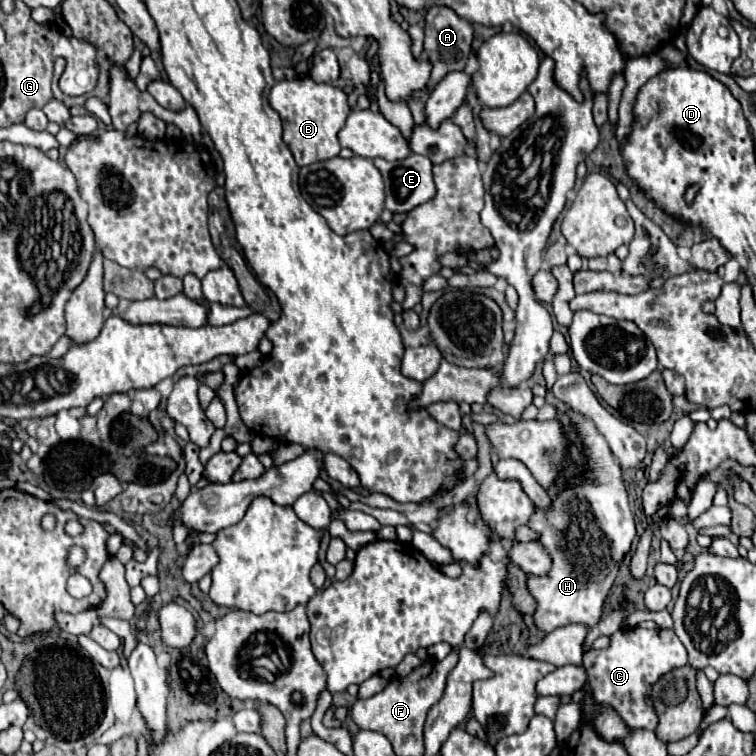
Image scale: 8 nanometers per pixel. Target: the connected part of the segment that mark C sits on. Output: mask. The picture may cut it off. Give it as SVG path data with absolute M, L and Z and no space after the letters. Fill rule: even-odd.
M626 627L616 631L610 637L610 645L606 649L590 649L584 653L584 667L588 671L588 683L592 685L592 701L596 705L610 705L616 713L620 713L620 717L624 717L624 723L628 725L628 729L648 729L648 731L656 731L658 725L658 717L656 717L656 709L652 709L652 705L648 703L648 693L652 691L652 685L668 671L676 669L676 667L684 667L688 663L686 659L686 649L680 643L680 639L676 637L676 633L672 629L640 629L640 627Z

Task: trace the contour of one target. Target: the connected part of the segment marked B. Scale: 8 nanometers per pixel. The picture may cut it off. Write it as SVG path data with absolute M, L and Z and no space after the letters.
M302 75L294 81L278 81L270 91L270 105L282 117L284 141L300 167L332 159L340 153L338 131L344 127L350 113L348 95L342 89L328 83L316 83L310 75Z

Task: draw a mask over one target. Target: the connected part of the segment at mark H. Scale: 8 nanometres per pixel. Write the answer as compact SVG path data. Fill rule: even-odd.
M576 411L570 413L570 419L576 427L576 433L584 441L588 471L580 481L570 483L558 495L552 511L546 513L536 509L528 523L528 527L540 533L538 541L550 551L554 563L546 577L528 575L528 589L538 601L534 621L538 629L546 633L568 623L584 623L592 627L600 621L604 599L614 583L624 555L630 551L632 539L636 537L628 497L620 479L620 467L614 463L608 443L590 419L582 417ZM592 541L598 541L602 543L602 547L608 547L610 559L588 555L588 543Z

